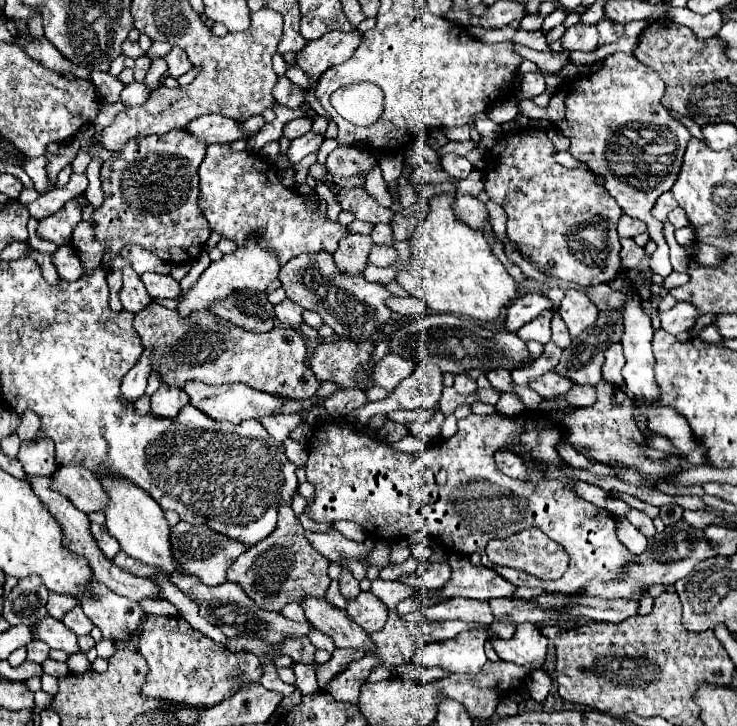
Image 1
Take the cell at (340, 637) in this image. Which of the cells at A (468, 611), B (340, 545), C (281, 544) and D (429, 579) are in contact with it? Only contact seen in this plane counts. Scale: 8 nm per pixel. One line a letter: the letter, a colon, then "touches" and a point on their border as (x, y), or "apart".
A: apart
B: apart
C: touches (311, 596)
D: apart

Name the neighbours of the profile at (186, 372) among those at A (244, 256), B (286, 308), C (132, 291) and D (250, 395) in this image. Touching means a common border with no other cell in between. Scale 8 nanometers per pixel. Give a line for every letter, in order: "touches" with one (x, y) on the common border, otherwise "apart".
A: touches (192, 314)
B: touches (287, 326)
C: touches (143, 309)
D: touches (235, 383)

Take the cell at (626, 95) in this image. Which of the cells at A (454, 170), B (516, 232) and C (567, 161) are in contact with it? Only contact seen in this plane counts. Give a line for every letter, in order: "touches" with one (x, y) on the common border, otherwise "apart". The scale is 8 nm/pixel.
A: apart
B: touches (613, 198)
C: touches (577, 159)

